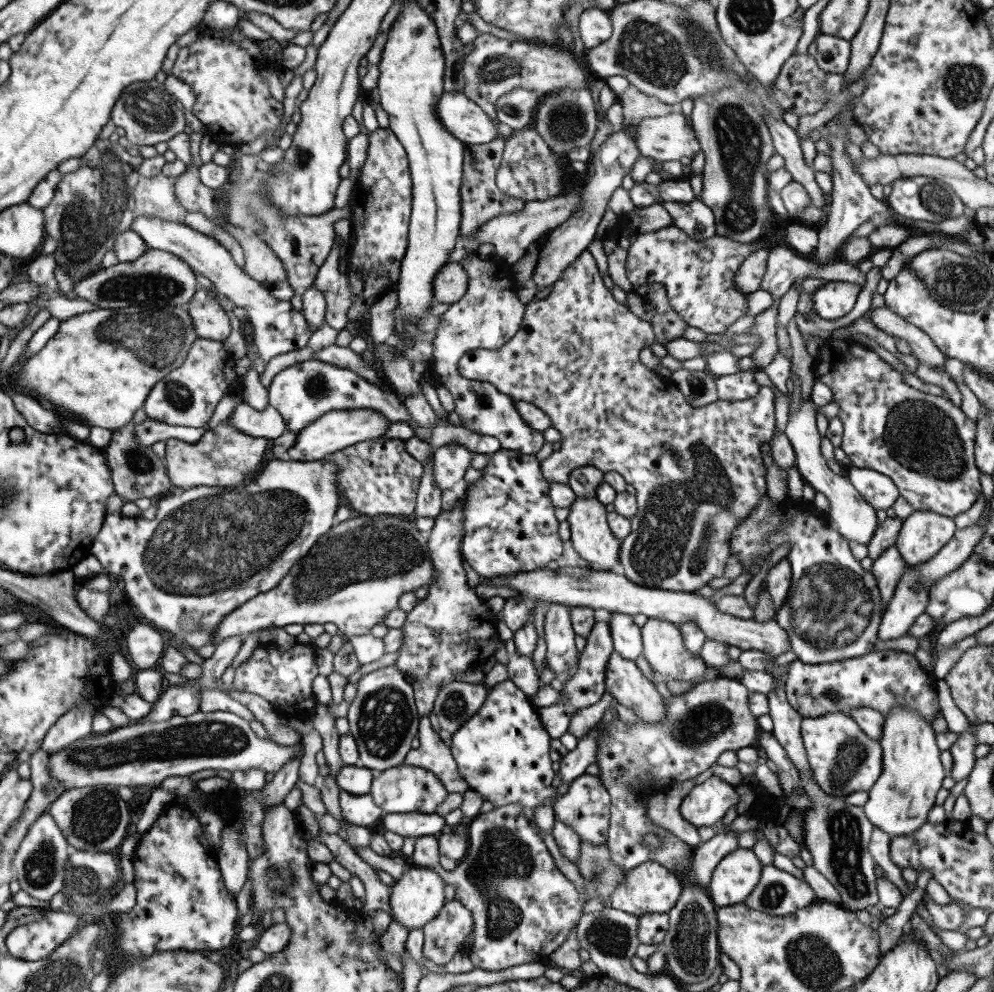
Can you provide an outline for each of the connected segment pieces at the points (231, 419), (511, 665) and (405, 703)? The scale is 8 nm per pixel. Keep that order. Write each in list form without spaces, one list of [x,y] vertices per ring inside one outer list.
[[[241,401],[225,420],[229,426],[249,436],[274,439],[286,430],[281,415],[272,406],[258,411]]]
[[[514,650],[511,655],[507,656],[508,660],[505,664],[507,679],[528,698],[533,697],[541,687],[539,678],[535,674],[535,668],[533,668],[531,656],[532,654],[519,656],[517,650]]]
[[[389,665],[361,675],[356,689],[355,698],[349,703],[346,714],[348,734],[355,740],[358,750],[354,765],[379,772],[402,764],[407,751],[411,749],[411,740],[417,737],[419,720],[408,680],[395,666]]]

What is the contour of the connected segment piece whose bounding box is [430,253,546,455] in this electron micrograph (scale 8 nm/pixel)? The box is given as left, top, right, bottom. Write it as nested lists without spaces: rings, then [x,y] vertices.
[[[475,253],[464,257],[459,261],[459,265],[465,269],[465,273],[469,277],[467,290],[457,302],[449,304],[447,310],[439,316],[440,321],[432,338],[433,353],[431,354],[430,367],[432,372],[439,376],[439,384],[443,388],[447,388],[449,394],[451,394],[454,402],[454,411],[461,420],[464,420],[460,421],[461,426],[475,432],[475,434],[495,437],[499,441],[501,449],[534,455],[546,443],[545,439],[540,431],[529,428],[521,420],[519,412],[515,410],[514,400],[509,398],[509,396],[505,396],[505,394],[501,394],[501,392],[497,392],[497,388],[489,384],[489,382],[469,380],[457,373],[457,362],[463,354],[474,349],[496,351],[519,329],[519,323],[524,313],[524,304],[517,298],[517,284],[513,277],[514,272],[502,257],[495,256],[491,260],[482,260]]]

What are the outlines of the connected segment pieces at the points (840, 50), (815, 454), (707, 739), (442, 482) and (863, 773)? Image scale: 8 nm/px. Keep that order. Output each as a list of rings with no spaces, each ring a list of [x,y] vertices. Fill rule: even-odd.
[[[818,34],[814,38],[816,66],[825,73],[843,75],[847,71],[850,54],[849,41],[836,36]]]
[[[800,398],[797,410],[787,417],[787,423],[783,430],[785,437],[789,439],[794,452],[794,467],[798,470],[802,480],[805,480],[813,490],[827,498],[829,510],[827,518],[829,524],[848,542],[857,542],[866,545],[870,541],[873,531],[877,528],[875,509],[863,500],[863,497],[849,483],[847,477],[837,475],[826,465],[826,460],[819,453],[819,444],[822,436],[819,436],[815,428],[815,405],[810,399]]]
[[[717,676],[707,682],[699,682],[688,692],[671,696],[671,700],[663,699],[665,716],[659,722],[643,722],[638,720],[634,725],[628,727],[619,718],[611,722],[609,726],[599,720],[591,729],[599,729],[597,736],[597,760],[595,764],[599,770],[599,781],[608,792],[610,807],[606,845],[611,853],[611,861],[619,865],[621,869],[628,871],[645,861],[655,861],[667,870],[675,872],[675,863],[681,861],[685,853],[692,852],[685,842],[681,842],[677,836],[671,835],[662,827],[653,825],[651,820],[645,816],[645,806],[641,805],[647,797],[661,792],[663,786],[671,786],[677,780],[689,780],[695,778],[701,772],[716,762],[717,757],[725,750],[734,750],[756,743],[758,725],[756,718],[768,713],[768,699],[761,693],[749,693],[735,679],[727,679]],[[645,834],[657,835],[662,839],[662,846],[649,849],[641,843]]]
[[[447,443],[434,449],[432,455],[433,479],[442,492],[451,489],[454,482],[463,478],[474,453],[459,443]]]
[[[830,712],[817,718],[803,717],[800,735],[814,781],[825,794],[839,799],[852,792],[867,792],[881,774],[880,742],[867,737],[845,713]]]

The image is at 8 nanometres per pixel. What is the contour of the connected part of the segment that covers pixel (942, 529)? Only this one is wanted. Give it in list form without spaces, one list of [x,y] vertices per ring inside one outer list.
[[[913,511],[902,519],[894,546],[906,565],[922,564],[946,545],[955,531],[952,518],[936,512]]]

